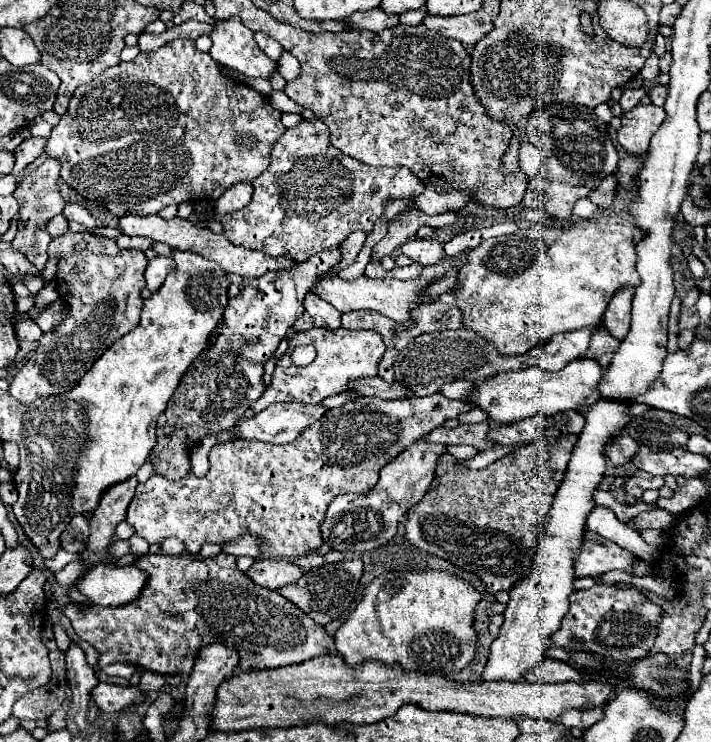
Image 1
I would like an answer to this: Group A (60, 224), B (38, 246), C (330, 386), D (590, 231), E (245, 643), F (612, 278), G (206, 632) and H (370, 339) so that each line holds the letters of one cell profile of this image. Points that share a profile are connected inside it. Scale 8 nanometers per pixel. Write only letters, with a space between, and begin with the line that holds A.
A
B
C H
D F
E G

